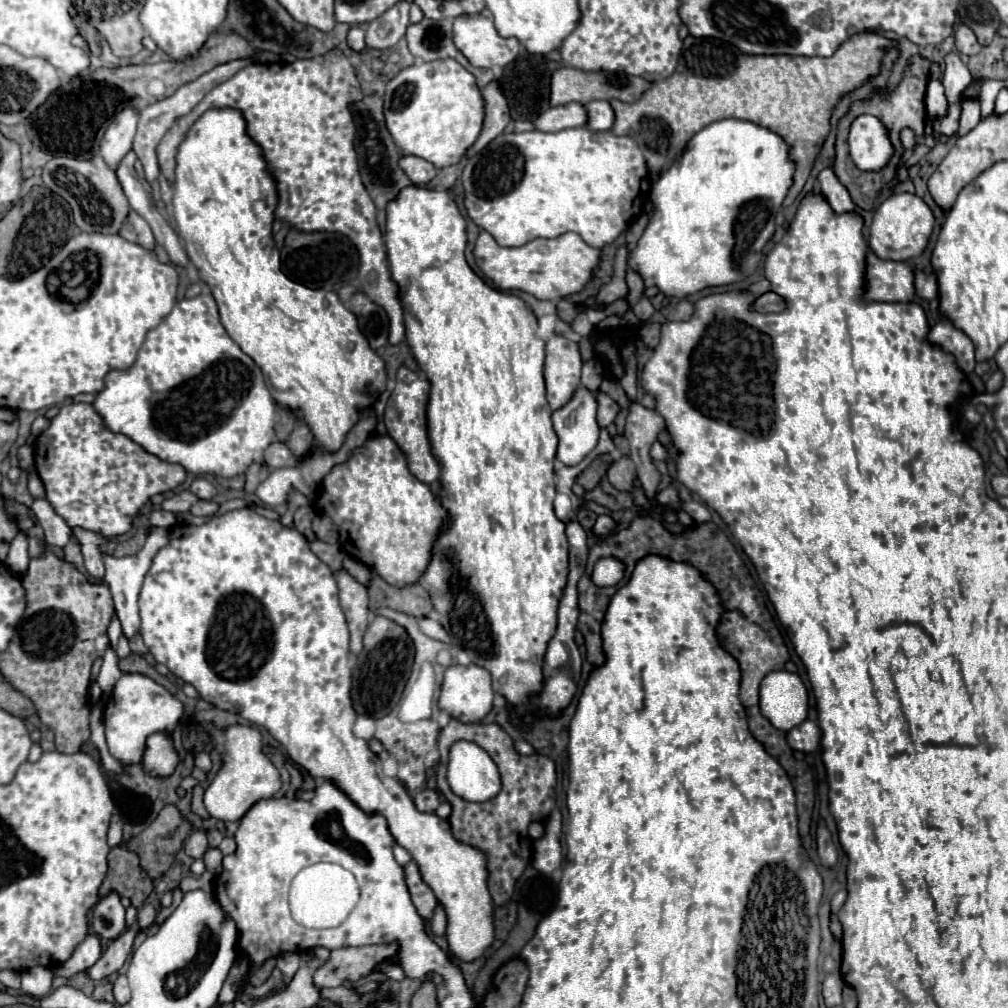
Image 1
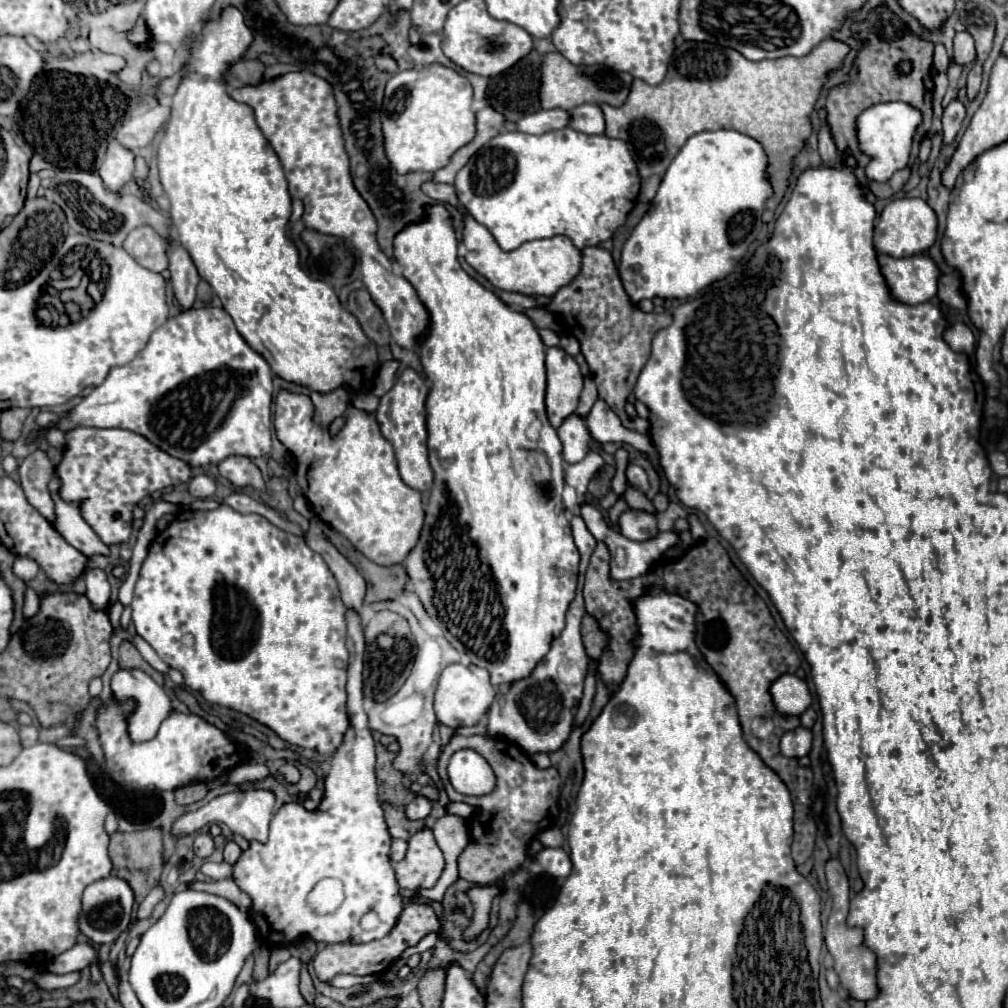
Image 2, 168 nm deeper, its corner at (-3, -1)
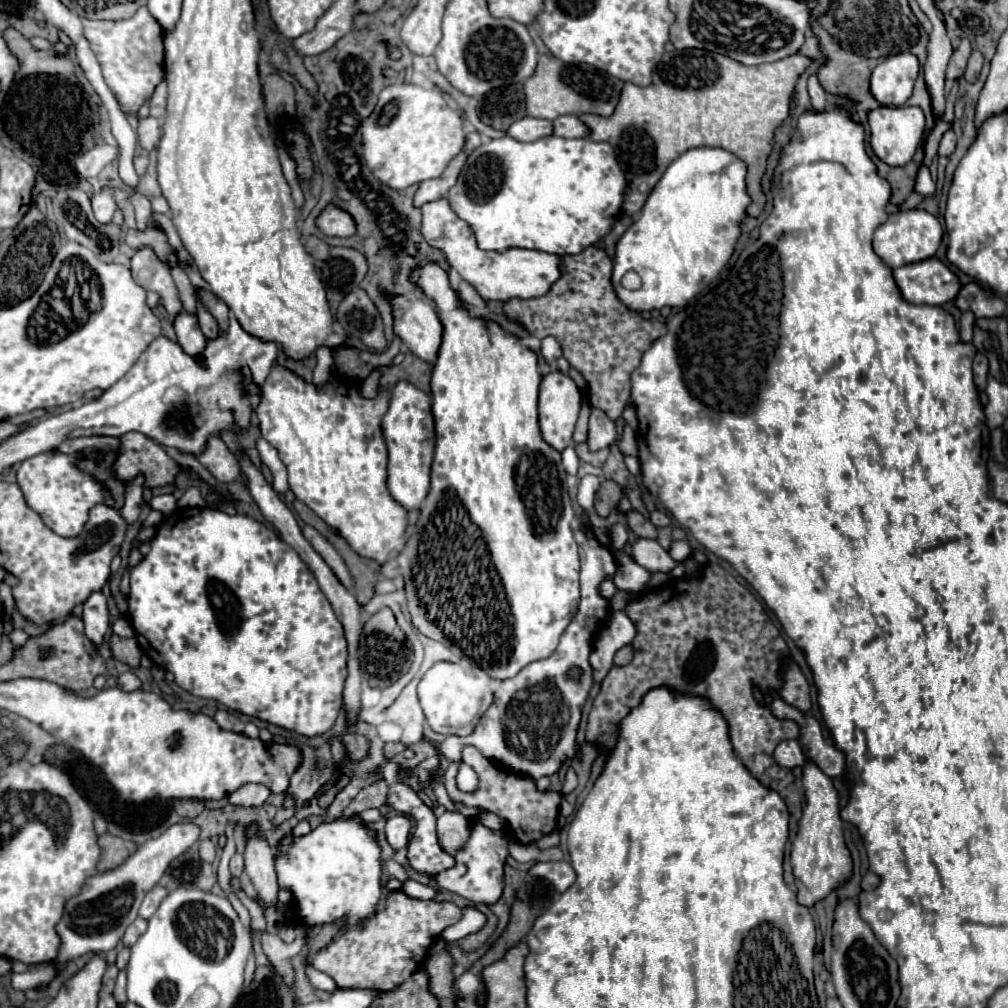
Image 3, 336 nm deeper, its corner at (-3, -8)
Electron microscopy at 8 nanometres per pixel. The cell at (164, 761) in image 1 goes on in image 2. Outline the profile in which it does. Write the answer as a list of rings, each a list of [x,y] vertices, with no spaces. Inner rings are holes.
[[[113,702],[99,714],[97,720],[107,766],[119,780],[127,782],[131,788],[175,790],[183,784],[189,784],[191,780],[213,780],[241,760],[241,750],[219,728],[211,726],[195,714],[171,712],[169,718],[163,720],[159,734],[153,740],[133,744],[127,736],[127,724],[123,716],[131,708],[131,702]]]

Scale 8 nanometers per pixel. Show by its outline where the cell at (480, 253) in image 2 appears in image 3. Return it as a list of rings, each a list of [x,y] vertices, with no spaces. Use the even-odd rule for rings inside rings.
[[[447,199],[423,205],[421,213],[423,213],[423,223],[421,223],[423,239],[431,247],[445,253],[449,267],[453,267],[461,275],[461,279],[473,285],[475,291],[485,301],[507,301],[513,297],[519,297],[519,299],[541,297],[551,287],[551,281],[559,279],[557,255],[533,251],[533,249],[521,249],[521,247],[511,247],[511,249],[505,249],[503,253],[481,251],[475,245],[475,235],[471,233],[471,227],[463,219],[455,217],[455,213],[451,213]]]

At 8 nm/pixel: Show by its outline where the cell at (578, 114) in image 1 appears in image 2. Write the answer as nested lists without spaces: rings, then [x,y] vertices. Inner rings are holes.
[[[539,110],[535,114],[523,116],[517,122],[517,130],[525,134],[545,134],[557,128],[565,128],[569,124],[569,112],[567,110]]]

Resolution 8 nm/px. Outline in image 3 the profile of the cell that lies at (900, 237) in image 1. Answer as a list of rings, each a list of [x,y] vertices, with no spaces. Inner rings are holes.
[[[911,209],[911,211],[889,215],[889,219],[873,235],[873,249],[891,269],[897,269],[901,265],[909,265],[933,257],[941,245],[941,239],[943,239],[943,229],[937,217],[923,209]]]

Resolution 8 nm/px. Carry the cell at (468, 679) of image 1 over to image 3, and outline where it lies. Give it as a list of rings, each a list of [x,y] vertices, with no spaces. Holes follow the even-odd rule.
[[[449,661],[435,663],[423,675],[417,687],[417,697],[431,729],[443,735],[469,735],[469,731],[475,727],[475,723],[481,717],[481,711],[489,707],[487,699],[483,697],[489,683],[491,683],[491,677],[487,677],[487,673],[483,671],[467,671],[461,665],[449,663]],[[463,729],[467,731],[461,733]]]

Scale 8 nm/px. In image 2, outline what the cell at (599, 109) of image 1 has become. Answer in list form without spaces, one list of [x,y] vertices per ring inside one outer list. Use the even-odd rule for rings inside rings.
[[[583,104],[569,112],[569,126],[583,134],[603,134],[605,132],[605,116],[597,104]]]

